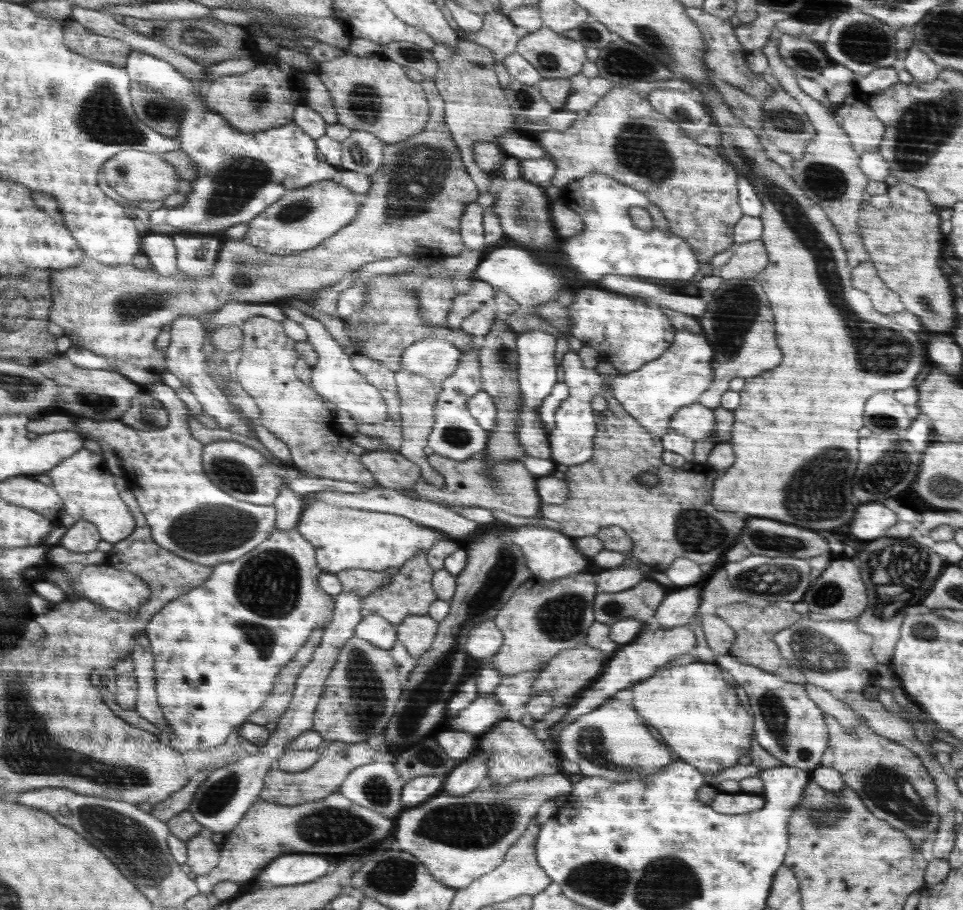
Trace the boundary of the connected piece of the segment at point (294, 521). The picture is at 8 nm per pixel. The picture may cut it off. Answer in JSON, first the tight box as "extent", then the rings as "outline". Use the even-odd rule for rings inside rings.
{"extent":[272,485,302,531],"outline":[[[282,485],[281,493],[277,497],[277,501],[272,504],[276,508],[275,529],[280,531],[288,531],[297,527],[302,513],[302,496],[298,495],[294,485]]]}

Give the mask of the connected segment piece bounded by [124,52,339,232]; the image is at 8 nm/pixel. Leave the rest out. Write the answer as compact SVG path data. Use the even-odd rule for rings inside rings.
M134 52L130 64L124 67L132 81L145 84L179 104L182 113L176 138L200 173L182 204L174 208L164 206L149 214L150 222L156 226L166 223L194 232L210 232L248 223L289 191L333 179L339 171L339 166L318 159L316 141L295 123L260 133L234 129L226 117L209 108L205 97L197 96L197 85L192 79L160 57Z

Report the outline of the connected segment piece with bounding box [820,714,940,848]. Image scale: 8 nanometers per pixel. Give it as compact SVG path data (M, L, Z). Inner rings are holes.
M825 714L825 723L829 727L829 746L820 766L840 772L845 784L859 793L874 816L901 829L917 848L922 848L940 827L936 783L932 782L932 775L922 758L905 745L880 733L874 734L865 723L849 730L829 714Z

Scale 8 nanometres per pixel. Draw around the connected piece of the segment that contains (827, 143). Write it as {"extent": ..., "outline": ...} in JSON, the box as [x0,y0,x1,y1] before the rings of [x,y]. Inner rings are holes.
{"extent":[761,32,870,270],"outline":[[[774,32],[770,35],[761,52],[768,60],[773,78],[776,78],[782,88],[799,102],[815,129],[815,136],[808,141],[802,158],[794,159],[790,168],[791,175],[804,189],[805,195],[825,209],[829,219],[833,221],[834,228],[837,228],[837,231],[841,233],[841,243],[845,245],[845,251],[848,253],[849,268],[853,270],[870,258],[860,231],[861,205],[864,200],[864,190],[868,190],[866,188],[868,177],[862,172],[861,155],[853,147],[848,134],[840,124],[832,122],[832,120],[837,120],[833,109],[814,97],[808,96],[798,84],[798,75],[795,70],[782,60],[781,54],[778,52],[779,34],[779,32]]]}

